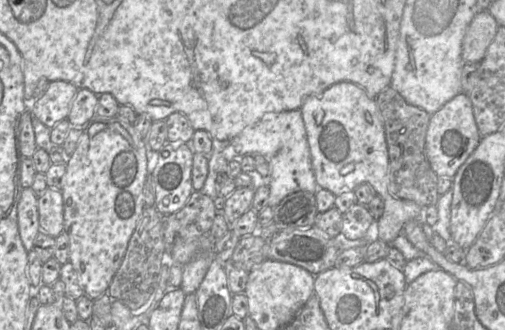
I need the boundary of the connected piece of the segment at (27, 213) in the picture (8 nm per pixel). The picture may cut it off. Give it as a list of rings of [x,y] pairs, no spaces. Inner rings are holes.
[[[22,188],[17,207],[18,231],[27,251],[32,251],[39,233],[38,196],[31,188]]]

